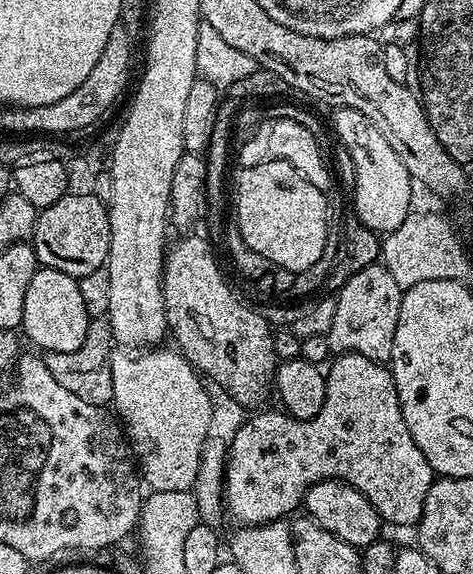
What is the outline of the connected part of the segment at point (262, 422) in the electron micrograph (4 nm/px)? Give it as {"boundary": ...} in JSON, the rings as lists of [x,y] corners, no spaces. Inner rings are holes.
{"boundary":[[[340,354],[329,366],[325,371],[324,408],[320,408],[320,412],[316,412],[316,416],[310,421],[300,422],[277,409],[263,409],[261,412],[251,413],[254,415],[235,432],[234,439],[229,439],[224,510],[239,522],[239,527],[263,526],[266,522],[285,519],[285,514],[293,515],[293,510],[305,503],[307,492],[317,482],[329,478],[336,478],[359,490],[372,504],[372,508],[376,508],[383,523],[417,527],[424,512],[424,498],[428,496],[428,488],[436,475],[428,460],[424,460],[424,452],[416,448],[416,440],[412,440],[408,424],[404,424],[394,375],[390,373],[389,365],[368,360],[368,356]]]}

